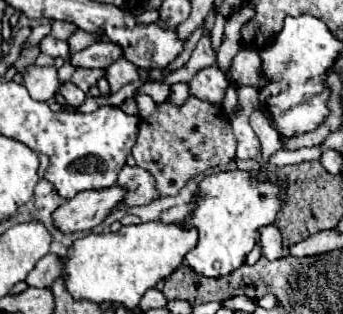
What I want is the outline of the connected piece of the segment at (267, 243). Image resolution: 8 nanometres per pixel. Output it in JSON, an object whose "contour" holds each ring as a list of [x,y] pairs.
{"contour":[[[266,226],[260,230],[260,246],[262,254],[270,260],[278,260],[282,256],[282,236],[276,226]]]}

